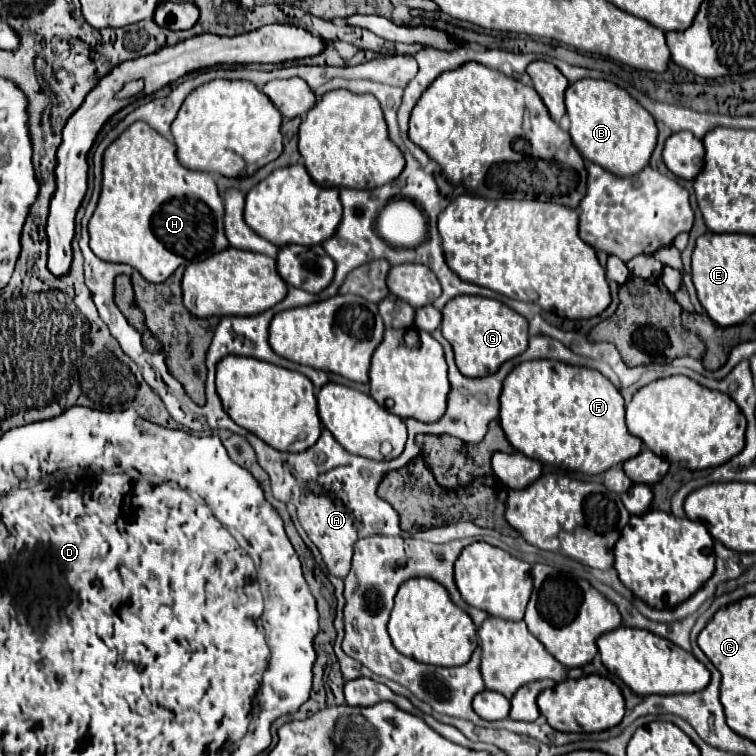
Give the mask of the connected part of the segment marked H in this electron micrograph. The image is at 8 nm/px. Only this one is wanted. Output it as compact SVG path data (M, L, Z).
M133 122L103 154L103 186L89 220L89 236L89 246L97 258L131 264L155 284L165 282L181 264L201 262L229 246L223 232L223 200L213 176L185 168L177 160L175 144L145 122Z

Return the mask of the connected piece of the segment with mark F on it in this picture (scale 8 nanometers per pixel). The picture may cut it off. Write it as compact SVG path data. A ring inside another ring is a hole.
M531 360L515 366L503 382L501 390L501 428L511 446L543 464L581 474L601 474L617 466L641 450L641 440L629 434L625 426L625 402L619 390L597 370L571 366L557 360Z

